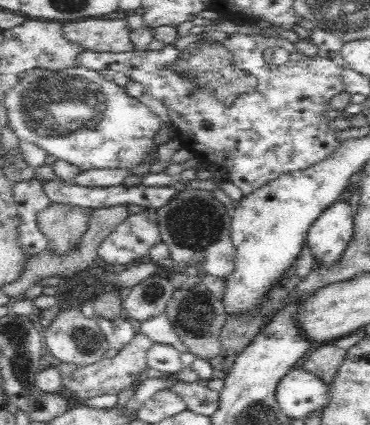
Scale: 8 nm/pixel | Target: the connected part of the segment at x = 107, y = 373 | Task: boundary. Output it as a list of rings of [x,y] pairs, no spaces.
[[[138,331],[126,345],[126,348],[120,350],[115,358],[104,358],[90,366],[78,367],[78,365],[70,363],[60,363],[60,360],[57,360],[47,351],[47,346],[44,344],[43,364],[55,366],[60,370],[63,380],[62,385],[70,391],[69,398],[87,400],[103,394],[117,395],[128,388],[146,368],[149,368],[147,365],[147,353],[152,346],[153,342],[144,333]]]

